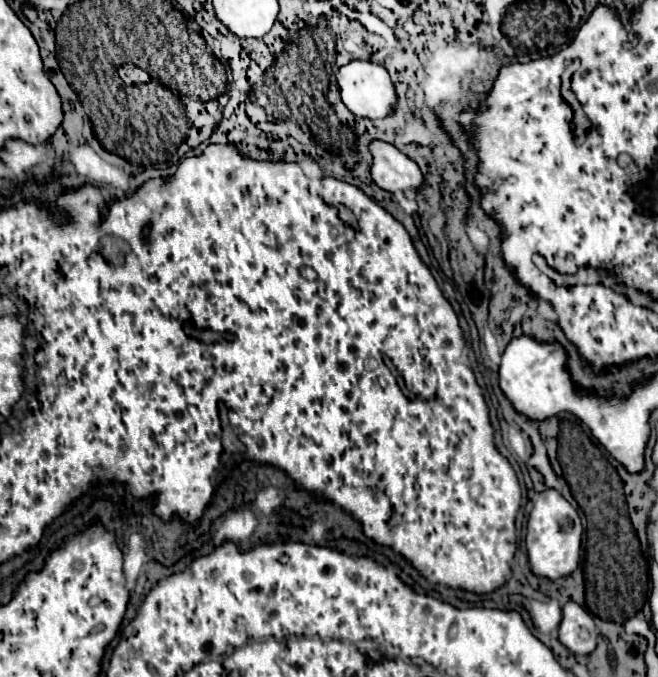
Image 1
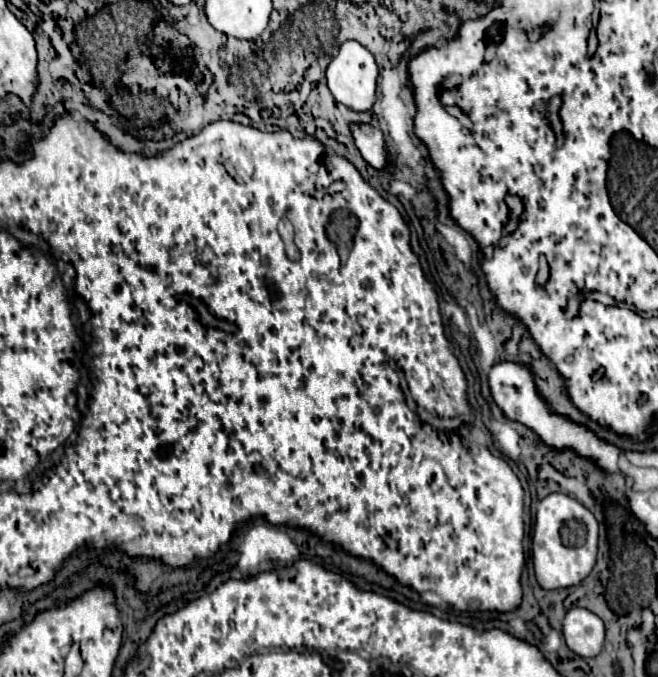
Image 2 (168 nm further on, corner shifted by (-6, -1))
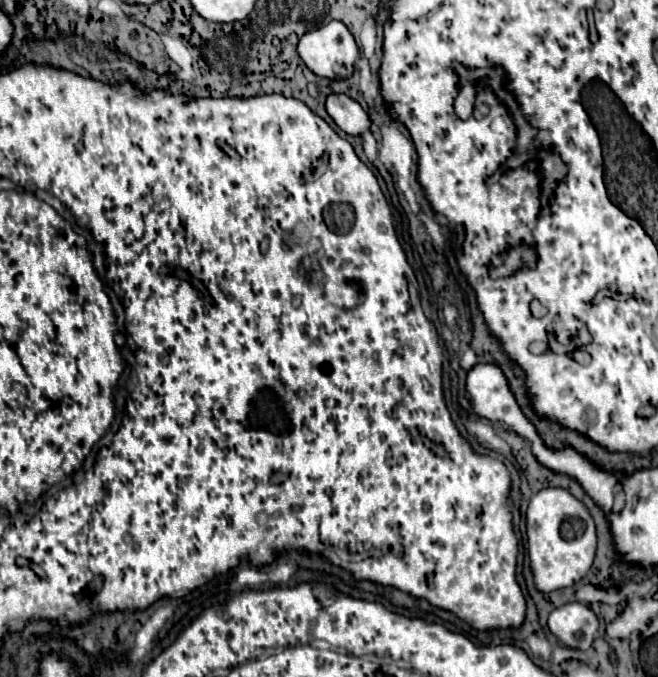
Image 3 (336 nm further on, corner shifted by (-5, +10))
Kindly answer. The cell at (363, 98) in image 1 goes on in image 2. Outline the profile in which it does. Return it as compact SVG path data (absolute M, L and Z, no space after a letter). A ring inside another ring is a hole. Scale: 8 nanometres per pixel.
M345 41L339 49L339 55L327 67L327 85L333 93L333 97L339 103L343 103L345 107L359 111L359 113L373 109L373 105L377 101L377 95L375 95L377 79L379 79L379 65L377 65L375 57L371 55L371 51L367 51L357 41Z

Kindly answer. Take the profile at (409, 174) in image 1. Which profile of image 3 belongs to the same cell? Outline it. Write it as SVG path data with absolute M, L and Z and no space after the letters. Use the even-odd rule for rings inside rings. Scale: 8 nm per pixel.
M328 94L326 96L326 112L336 122L340 130L352 136L360 136L370 128L370 118L362 110L362 106L346 94Z

